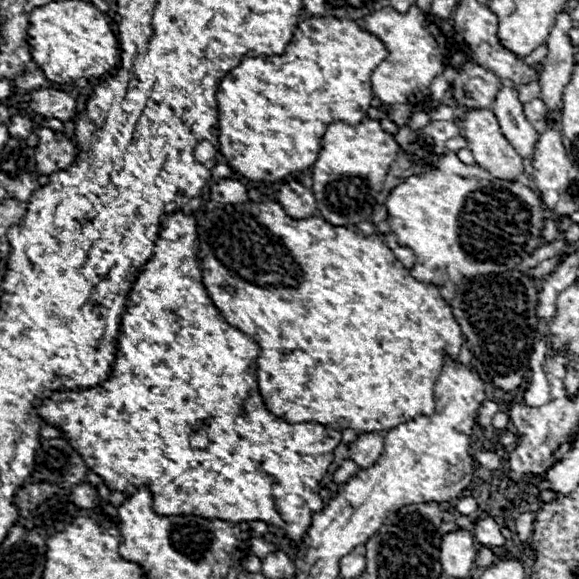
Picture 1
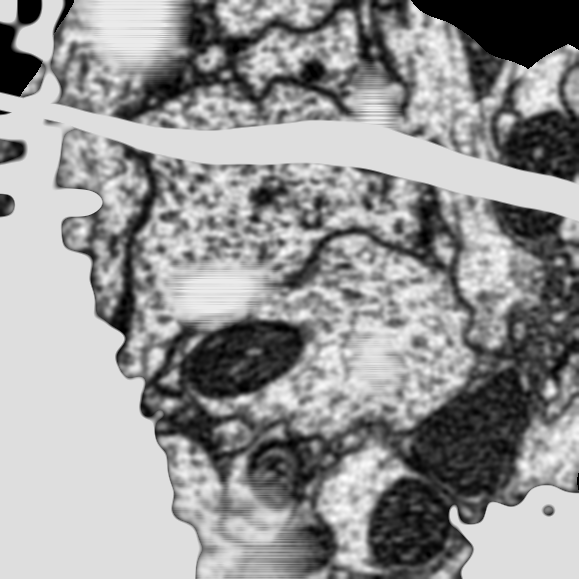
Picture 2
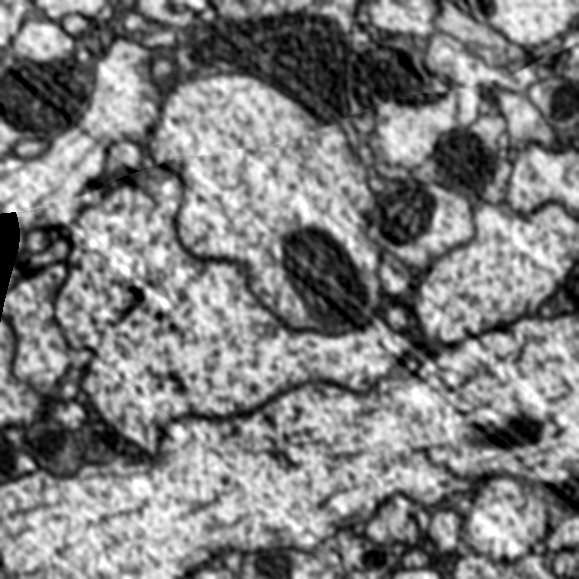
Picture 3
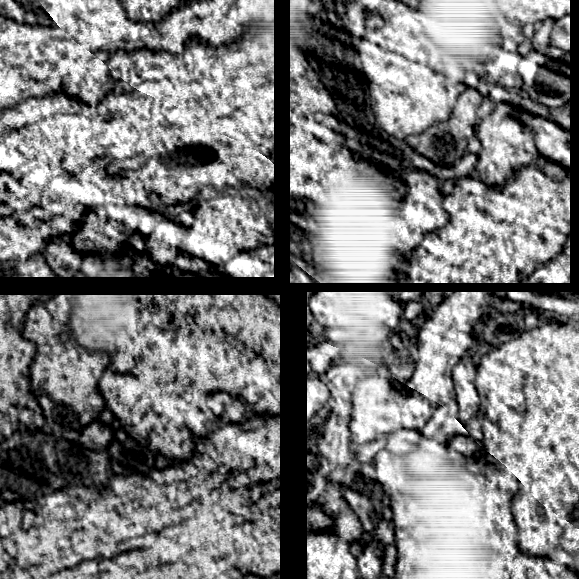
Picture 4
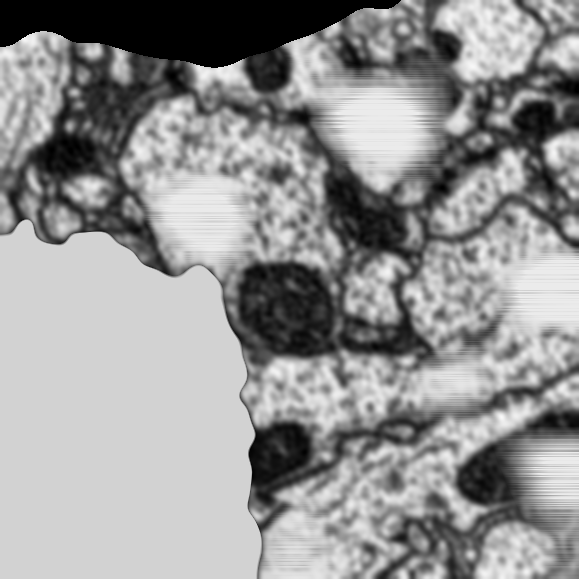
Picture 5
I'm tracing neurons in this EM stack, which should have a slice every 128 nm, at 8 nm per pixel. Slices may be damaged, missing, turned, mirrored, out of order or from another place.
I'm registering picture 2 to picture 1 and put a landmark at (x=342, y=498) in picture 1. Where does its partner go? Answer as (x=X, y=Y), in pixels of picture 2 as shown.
(x=447, y=201)

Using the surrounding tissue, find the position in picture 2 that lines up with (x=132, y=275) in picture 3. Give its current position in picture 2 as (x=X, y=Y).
(x=306, y=209)

